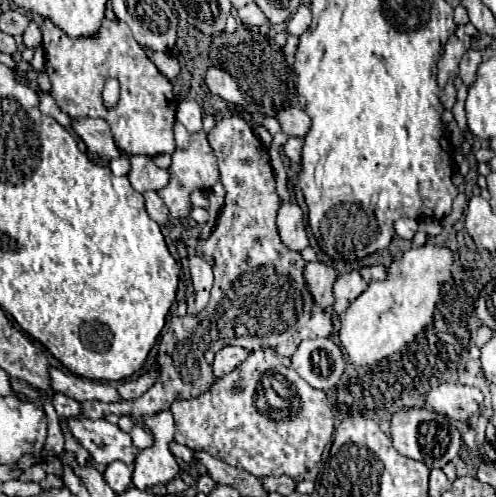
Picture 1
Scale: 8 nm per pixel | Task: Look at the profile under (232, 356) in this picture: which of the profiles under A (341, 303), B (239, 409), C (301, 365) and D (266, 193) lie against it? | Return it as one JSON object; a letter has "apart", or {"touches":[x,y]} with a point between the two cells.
{"A":"apart","B":{"touches":[233,369]},"C":"apart","D":{"touches":[214,356]}}

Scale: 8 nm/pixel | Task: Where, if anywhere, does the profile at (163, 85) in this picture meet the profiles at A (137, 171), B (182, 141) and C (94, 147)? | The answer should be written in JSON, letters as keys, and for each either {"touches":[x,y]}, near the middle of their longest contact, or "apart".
{"A":{"touches":[138,154]},"B":{"touches":[173,135]},"C":{"touches":[108,128]}}

